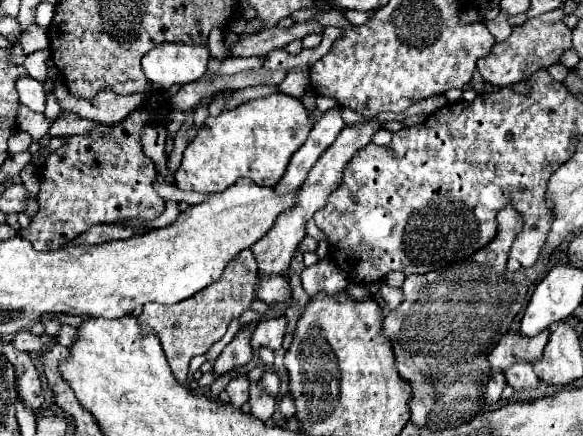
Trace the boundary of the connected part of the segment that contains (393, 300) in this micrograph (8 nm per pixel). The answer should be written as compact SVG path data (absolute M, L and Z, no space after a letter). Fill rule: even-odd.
M383 284L383 288L379 290L379 294L381 294L381 298L387 302L387 306L389 306L391 310L397 308L397 306L405 300L403 290L401 290L401 288L393 288L393 286L389 286L389 284Z

